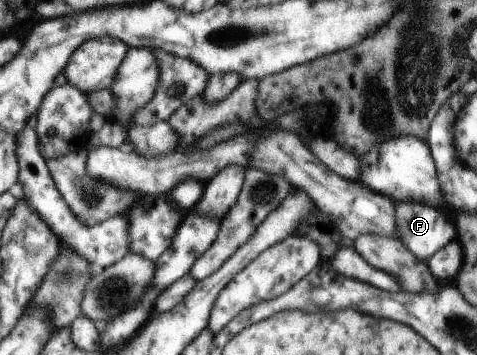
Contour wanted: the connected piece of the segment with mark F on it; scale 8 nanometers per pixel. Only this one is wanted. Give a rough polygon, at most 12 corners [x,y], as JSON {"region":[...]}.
{"region":[[395,201],[399,240],[419,262],[455,240],[452,216]]}

